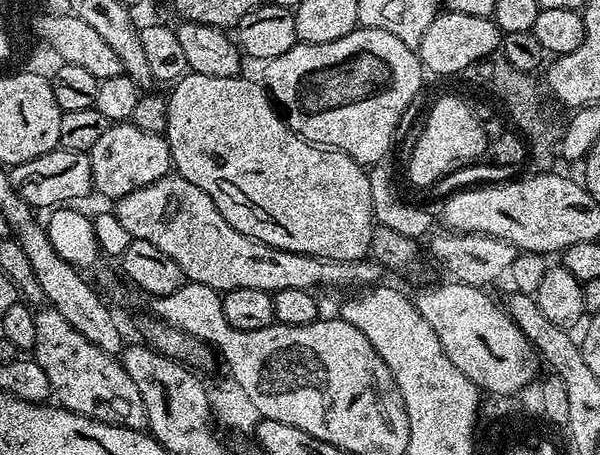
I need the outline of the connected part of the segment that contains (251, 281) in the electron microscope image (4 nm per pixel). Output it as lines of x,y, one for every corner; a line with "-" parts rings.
169,175
130,191
130,195
115,202
114,212
119,223
133,239
154,243
158,251
170,255
174,263
184,272
185,278
193,285
205,285
221,294
238,287
254,287
269,294
286,287
298,287
316,291
319,285
344,287
364,285
372,287
385,275
386,269
373,259
362,261
323,261
321,257
307,257
270,247
253,237
242,235
214,207
214,199
194,187
185,177

